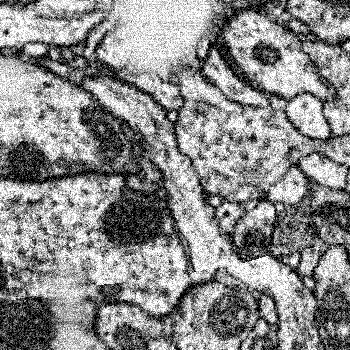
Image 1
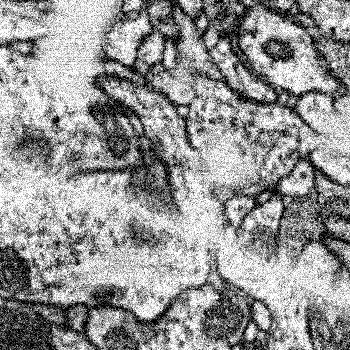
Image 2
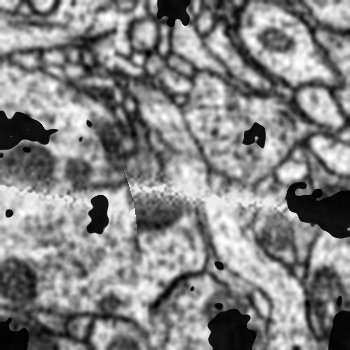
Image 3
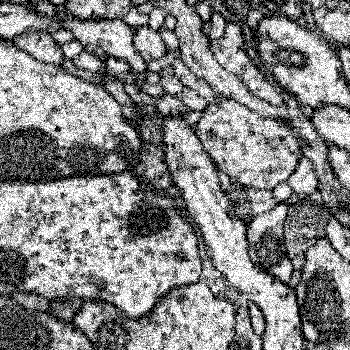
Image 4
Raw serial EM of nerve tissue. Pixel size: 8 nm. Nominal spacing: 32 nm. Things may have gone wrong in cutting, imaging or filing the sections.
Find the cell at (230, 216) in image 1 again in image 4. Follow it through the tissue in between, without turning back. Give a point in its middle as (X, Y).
(260, 202)

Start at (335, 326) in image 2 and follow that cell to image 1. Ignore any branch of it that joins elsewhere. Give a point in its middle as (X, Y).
(343, 320)

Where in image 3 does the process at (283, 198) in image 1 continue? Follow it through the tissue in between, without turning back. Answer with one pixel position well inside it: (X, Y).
(294, 171)

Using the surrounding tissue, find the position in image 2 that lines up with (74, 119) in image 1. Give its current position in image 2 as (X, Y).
(82, 114)

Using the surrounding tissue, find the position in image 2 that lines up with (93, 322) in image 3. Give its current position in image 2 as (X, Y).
(89, 311)

